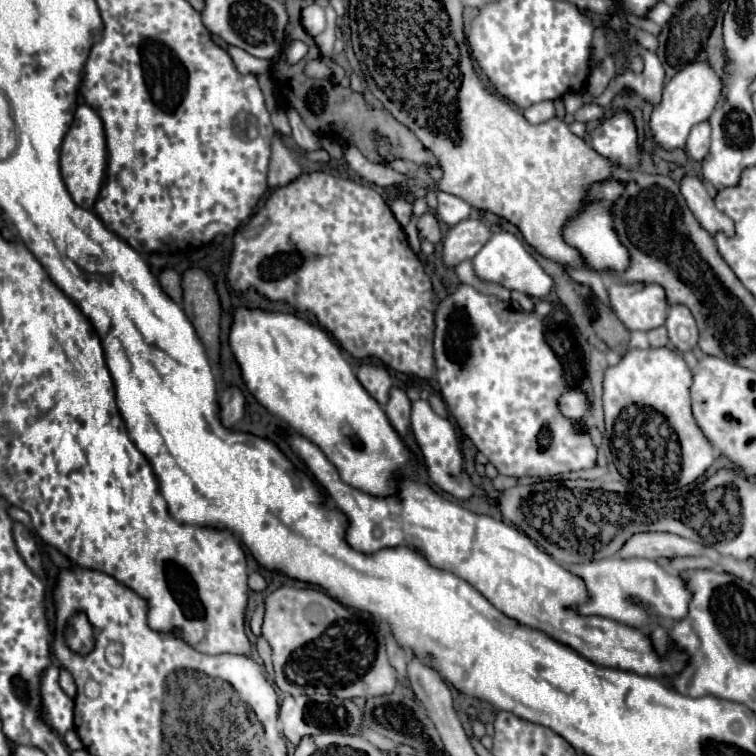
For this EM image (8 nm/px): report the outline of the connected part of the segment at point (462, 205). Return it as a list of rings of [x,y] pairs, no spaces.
[[[438,193],[438,209],[436,209],[436,215],[446,225],[454,227],[456,223],[468,219],[470,217],[470,211],[472,211],[472,207],[466,201],[462,201],[460,197],[450,195],[450,193]]]

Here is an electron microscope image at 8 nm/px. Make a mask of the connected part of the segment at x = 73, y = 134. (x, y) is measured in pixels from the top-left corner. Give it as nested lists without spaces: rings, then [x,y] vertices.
[[[80,105],[74,115],[74,125],[66,133],[64,143],[62,143],[62,151],[60,151],[62,179],[64,179],[66,189],[72,195],[76,205],[90,209],[90,211],[94,209],[96,197],[102,189],[104,169],[106,169],[106,135],[102,129],[102,119],[88,105]]]

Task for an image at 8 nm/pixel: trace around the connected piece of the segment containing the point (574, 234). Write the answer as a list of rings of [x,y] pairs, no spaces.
[[[612,177],[592,183],[588,187],[584,199],[582,199],[580,211],[576,215],[572,215],[562,227],[564,241],[570,247],[580,251],[582,261],[586,263],[586,269],[592,269],[592,271],[596,271],[600,275],[610,273],[610,271],[624,273],[628,269],[628,265],[630,265],[630,251],[626,249],[626,245],[616,235],[614,213],[612,213],[612,207],[620,199],[624,189],[626,189],[626,183],[618,181],[618,179],[612,179]]]

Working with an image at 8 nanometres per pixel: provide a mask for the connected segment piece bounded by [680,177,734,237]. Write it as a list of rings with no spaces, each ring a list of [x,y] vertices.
[[[684,177],[680,189],[682,189],[682,195],[684,195],[686,203],[688,203],[688,209],[694,213],[696,221],[710,235],[716,235],[716,233],[724,233],[728,237],[734,235],[734,221],[730,217],[726,217],[722,211],[716,209],[714,201],[706,193],[706,187],[702,185],[700,179]]]

